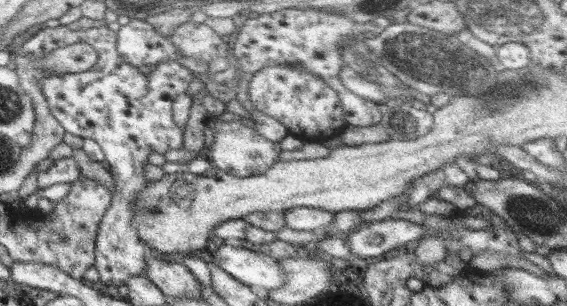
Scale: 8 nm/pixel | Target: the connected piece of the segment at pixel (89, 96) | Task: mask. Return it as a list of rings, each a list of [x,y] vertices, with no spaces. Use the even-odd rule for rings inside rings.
[[[66,25],[40,29],[28,40],[21,42],[20,54],[40,60],[46,52],[52,52],[76,42],[84,42],[96,51],[97,59],[94,65],[84,72],[64,73],[62,76],[48,75],[40,81],[40,92],[44,94],[48,102],[48,110],[60,127],[68,134],[96,142],[103,152],[104,159],[108,162],[108,172],[114,181],[114,190],[111,193],[109,206],[106,212],[103,212],[102,220],[98,224],[93,265],[99,276],[98,283],[118,287],[124,284],[126,278],[144,275],[144,270],[146,270],[148,248],[138,238],[136,228],[132,226],[132,213],[134,213],[132,201],[136,193],[150,181],[144,175],[144,164],[147,162],[148,154],[150,152],[164,154],[166,151],[182,148],[183,132],[172,120],[172,101],[176,95],[186,91],[188,83],[194,79],[194,76],[190,70],[176,64],[176,61],[168,62],[168,64],[158,63],[158,70],[152,68],[147,75],[140,73],[136,67],[120,59],[120,55],[116,52],[116,32],[108,29],[106,25],[75,30],[69,30]]]

